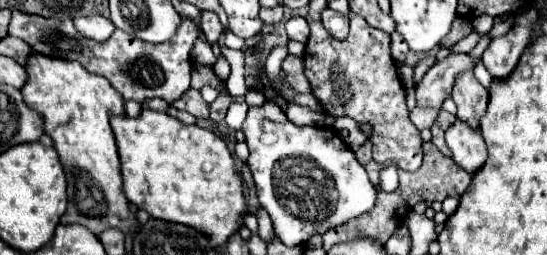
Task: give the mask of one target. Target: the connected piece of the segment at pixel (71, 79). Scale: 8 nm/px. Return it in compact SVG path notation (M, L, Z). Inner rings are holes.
M31 51L25 71L27 83L21 89L23 101L29 109L37 109L37 113L41 113L43 129L53 139L53 147L59 153L67 177L69 205L61 223L85 225L95 235L109 227L117 227L123 233L135 231L139 223L121 189L119 155L109 125L109 113L125 113L123 97L105 77L83 69L83 65L75 61L43 57L41 53Z

